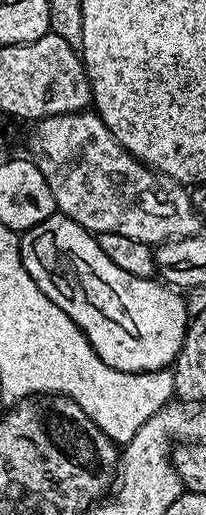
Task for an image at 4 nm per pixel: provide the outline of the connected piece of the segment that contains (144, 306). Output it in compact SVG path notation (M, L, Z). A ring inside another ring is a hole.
M53 214L41 221L41 225L33 225L33 229L22 232L19 235L19 252L23 268L29 277L33 277L33 281L37 281L41 293L45 293L45 297L49 297L49 301L53 301L61 313L65 313L79 326L105 365L118 371L137 373L161 371L174 364L189 322L187 303L179 296L182 294L178 290L168 289L155 279L133 277L125 273L125 269L117 269L117 265L105 257L98 238L67 215Z

